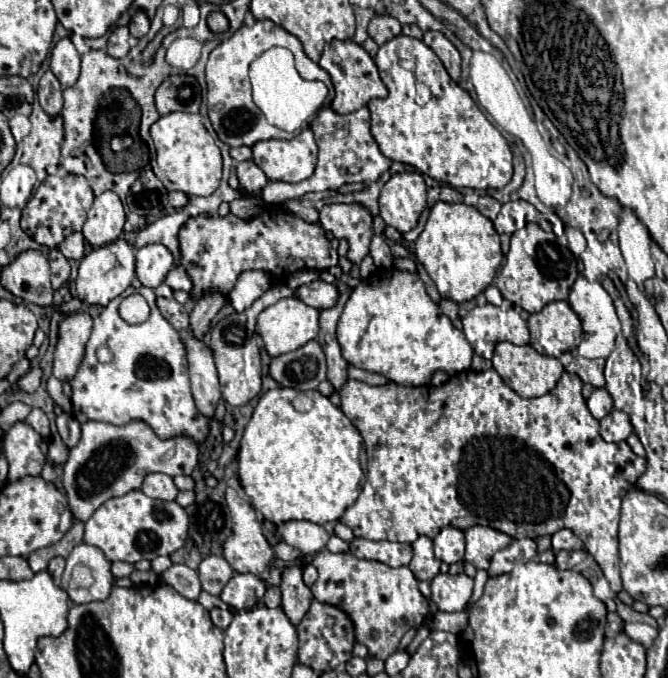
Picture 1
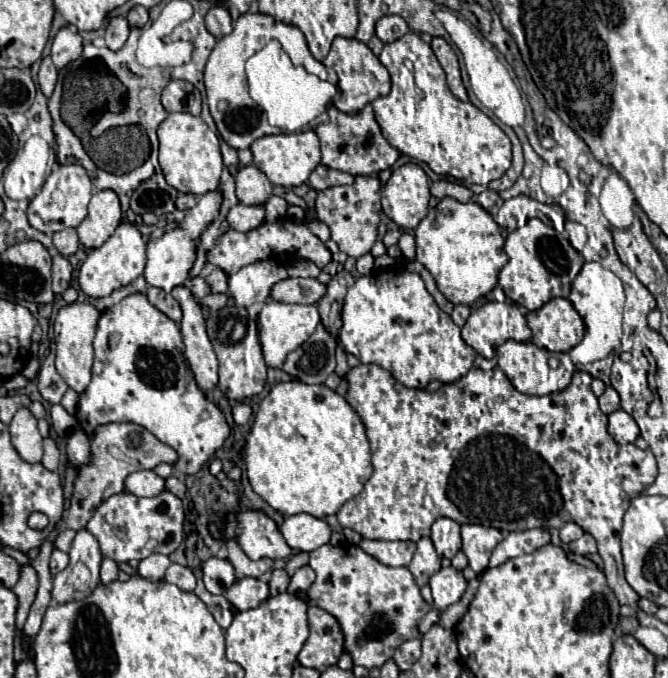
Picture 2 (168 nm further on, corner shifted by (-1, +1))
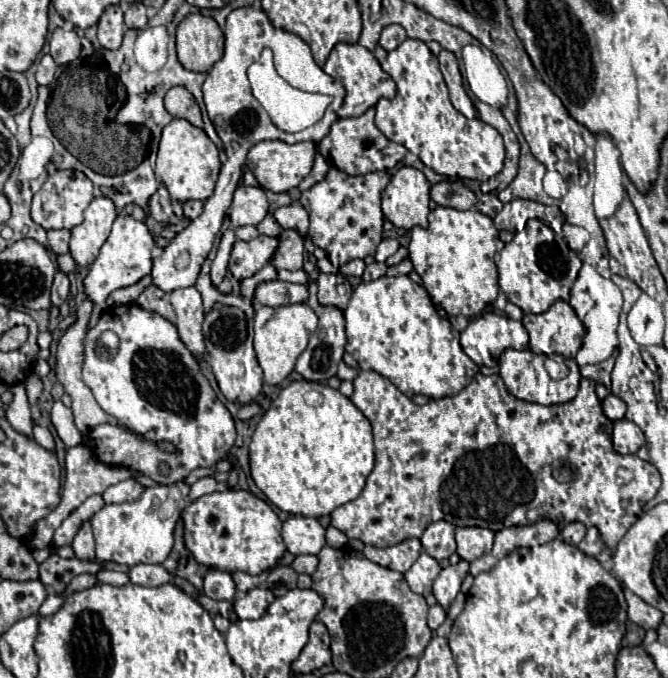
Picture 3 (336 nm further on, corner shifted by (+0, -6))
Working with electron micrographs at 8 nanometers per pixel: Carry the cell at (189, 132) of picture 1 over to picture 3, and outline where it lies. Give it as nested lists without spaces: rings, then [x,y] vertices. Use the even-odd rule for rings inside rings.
[[[173,119],[161,135],[157,153],[157,165],[155,165],[155,177],[163,181],[169,195],[177,201],[189,201],[189,199],[201,199],[213,195],[217,175],[219,175],[219,151],[215,143],[207,137],[207,133],[195,125],[191,125],[185,119]]]

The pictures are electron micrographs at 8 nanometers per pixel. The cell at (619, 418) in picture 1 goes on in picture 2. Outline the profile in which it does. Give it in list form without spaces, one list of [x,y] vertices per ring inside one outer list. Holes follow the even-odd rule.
[[[622,408],[608,416],[608,432],[618,444],[634,442],[638,438],[638,434],[640,434],[634,418],[628,412],[624,412]]]

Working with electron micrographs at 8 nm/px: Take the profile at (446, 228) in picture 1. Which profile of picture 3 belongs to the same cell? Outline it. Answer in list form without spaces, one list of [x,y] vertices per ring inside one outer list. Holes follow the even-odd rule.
[[[437,207],[429,215],[429,227],[413,227],[409,243],[409,261],[421,277],[431,301],[447,311],[449,317],[459,313],[465,317],[479,315],[489,303],[497,299],[499,283],[495,269],[495,253],[503,249],[499,231],[493,221],[475,207],[457,211],[451,207]]]

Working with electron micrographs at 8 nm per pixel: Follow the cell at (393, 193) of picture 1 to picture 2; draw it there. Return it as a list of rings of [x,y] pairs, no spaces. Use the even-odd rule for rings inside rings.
[[[418,164],[396,168],[382,188],[382,210],[402,230],[414,230],[426,216],[430,180]]]

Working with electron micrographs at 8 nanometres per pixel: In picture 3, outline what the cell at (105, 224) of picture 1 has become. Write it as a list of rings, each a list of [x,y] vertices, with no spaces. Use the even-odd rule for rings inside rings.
[[[97,197],[91,201],[91,205],[85,209],[85,221],[71,229],[69,253],[77,265],[89,267],[95,261],[101,245],[109,237],[115,217],[115,205],[107,197]]]

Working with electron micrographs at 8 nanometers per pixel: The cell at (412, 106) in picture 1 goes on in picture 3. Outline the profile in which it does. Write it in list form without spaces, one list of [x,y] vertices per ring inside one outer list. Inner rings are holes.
[[[405,39],[387,55],[383,71],[397,83],[395,99],[379,101],[375,115],[375,125],[389,141],[405,145],[411,153],[419,155],[427,167],[449,179],[487,181],[503,169],[505,147],[501,135],[481,119],[469,121],[453,109],[437,57],[423,41]]]

